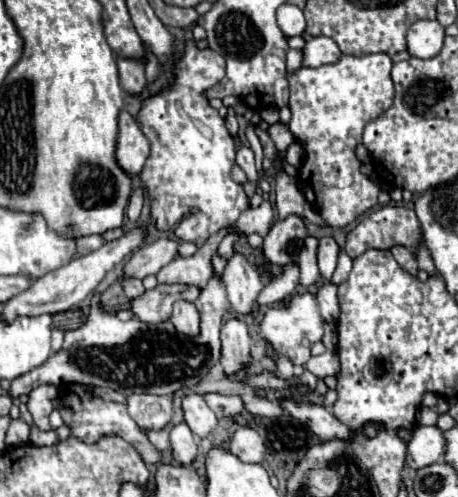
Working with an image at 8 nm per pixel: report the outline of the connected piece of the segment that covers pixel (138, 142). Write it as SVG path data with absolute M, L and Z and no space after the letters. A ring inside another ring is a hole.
M123 110L119 114L119 138L117 138L117 162L129 174L135 176L143 170L149 158L149 140L141 132L135 118Z

